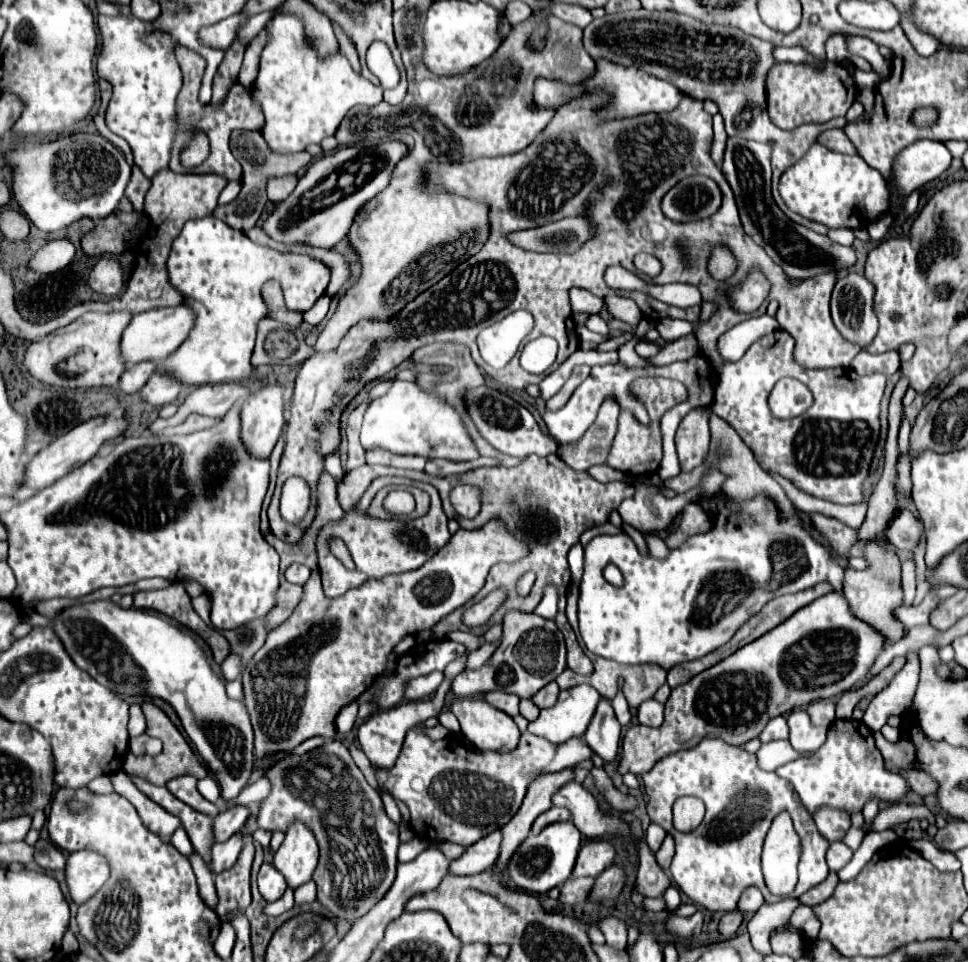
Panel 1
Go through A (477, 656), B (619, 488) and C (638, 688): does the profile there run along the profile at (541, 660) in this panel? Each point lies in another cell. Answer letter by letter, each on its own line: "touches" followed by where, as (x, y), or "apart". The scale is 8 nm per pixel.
A: touches (487, 659)
B: touches (563, 640)
C: touches (560, 674)

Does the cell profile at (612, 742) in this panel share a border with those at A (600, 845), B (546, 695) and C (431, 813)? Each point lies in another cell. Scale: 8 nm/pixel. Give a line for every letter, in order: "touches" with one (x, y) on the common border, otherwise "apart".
A: apart
B: apart
C: touches (587, 745)

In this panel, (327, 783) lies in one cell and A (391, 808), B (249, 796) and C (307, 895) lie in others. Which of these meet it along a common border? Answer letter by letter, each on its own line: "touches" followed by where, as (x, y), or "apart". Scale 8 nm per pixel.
A: touches (386, 812)
B: touches (269, 789)
C: touches (315, 887)

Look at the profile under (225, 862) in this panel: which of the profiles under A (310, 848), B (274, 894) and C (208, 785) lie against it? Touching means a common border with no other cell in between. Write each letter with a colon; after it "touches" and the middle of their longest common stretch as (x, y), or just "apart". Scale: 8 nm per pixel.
A: apart
B: apart
C: apart

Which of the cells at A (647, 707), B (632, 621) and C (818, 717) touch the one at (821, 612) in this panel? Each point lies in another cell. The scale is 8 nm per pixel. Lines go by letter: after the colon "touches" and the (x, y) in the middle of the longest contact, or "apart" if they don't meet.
A: touches (660, 724)
B: touches (757, 614)
C: touches (819, 699)

